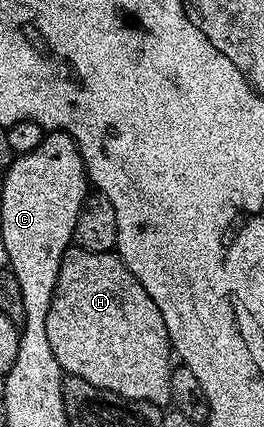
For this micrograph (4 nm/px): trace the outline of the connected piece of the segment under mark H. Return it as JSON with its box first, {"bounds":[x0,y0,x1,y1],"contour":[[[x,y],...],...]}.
{"bounds":[46,247,174,407],"contour":[[[79,247],[69,248],[60,261],[50,315],[46,315],[46,335],[50,335],[50,347],[54,347],[54,355],[67,376],[86,379],[86,383],[117,393],[127,401],[145,401],[161,407],[171,402],[174,350],[162,311],[158,311],[158,303],[154,303],[146,287],[142,287],[127,263],[115,252],[95,253]]]}

